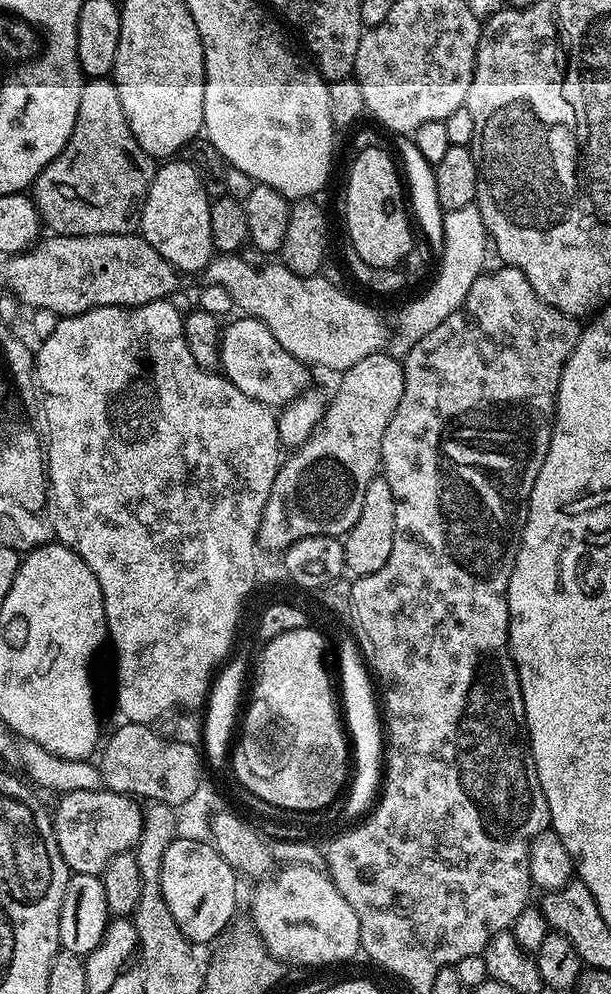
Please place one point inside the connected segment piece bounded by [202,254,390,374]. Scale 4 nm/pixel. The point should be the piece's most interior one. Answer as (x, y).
(315, 321)

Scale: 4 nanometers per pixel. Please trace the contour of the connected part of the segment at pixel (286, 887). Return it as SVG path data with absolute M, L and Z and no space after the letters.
M287 864L273 871L267 878L261 879L252 896L250 919L262 942L268 947L268 953L275 960L281 960L285 966L292 964L340 964L361 951L358 914L334 886L327 871L311 868L309 865Z

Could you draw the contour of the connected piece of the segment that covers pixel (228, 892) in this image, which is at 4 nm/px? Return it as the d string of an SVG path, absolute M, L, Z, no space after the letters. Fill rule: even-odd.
M177 838L166 850L160 879L162 898L166 898L166 906L170 906L174 922L178 922L182 934L193 945L211 945L232 923L237 915L236 880L237 873L216 853L211 843Z

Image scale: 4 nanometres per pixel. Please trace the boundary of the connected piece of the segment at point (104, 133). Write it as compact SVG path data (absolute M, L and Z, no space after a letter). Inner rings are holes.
M92 78L82 86L78 118L74 118L74 130L66 146L38 174L30 195L43 227L55 235L136 232L157 167L157 161L138 146L122 111L116 85L108 78Z

